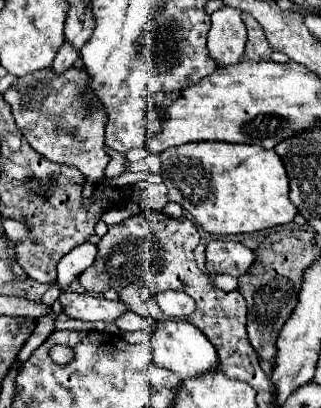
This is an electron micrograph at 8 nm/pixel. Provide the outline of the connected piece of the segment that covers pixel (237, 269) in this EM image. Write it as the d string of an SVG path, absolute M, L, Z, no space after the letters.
M211 240L207 244L207 270L209 274L243 276L255 262L255 252L233 240Z

